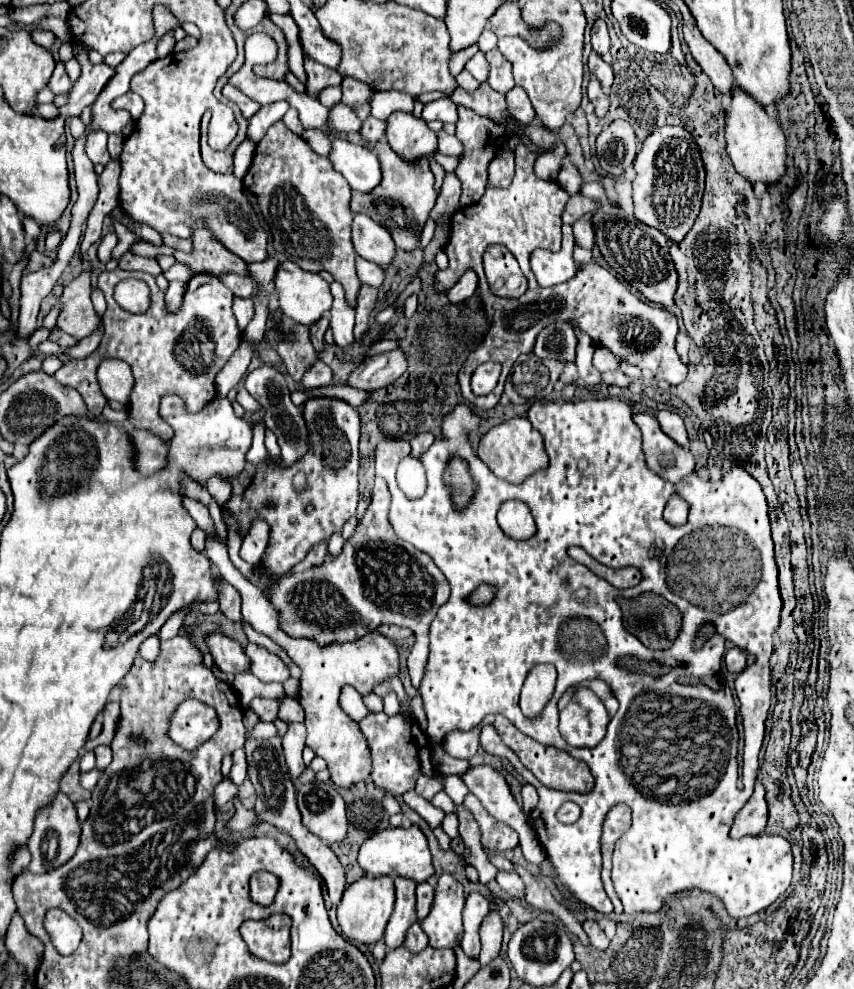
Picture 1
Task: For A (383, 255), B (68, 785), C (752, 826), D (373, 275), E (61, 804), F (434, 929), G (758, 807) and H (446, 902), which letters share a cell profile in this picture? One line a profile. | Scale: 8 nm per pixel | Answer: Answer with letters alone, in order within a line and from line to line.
A
B
C G
D
E
F H

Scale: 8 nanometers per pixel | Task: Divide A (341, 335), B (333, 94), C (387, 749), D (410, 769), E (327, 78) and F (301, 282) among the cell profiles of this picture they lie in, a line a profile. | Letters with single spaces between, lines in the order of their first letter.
A
B
C D
E
F

